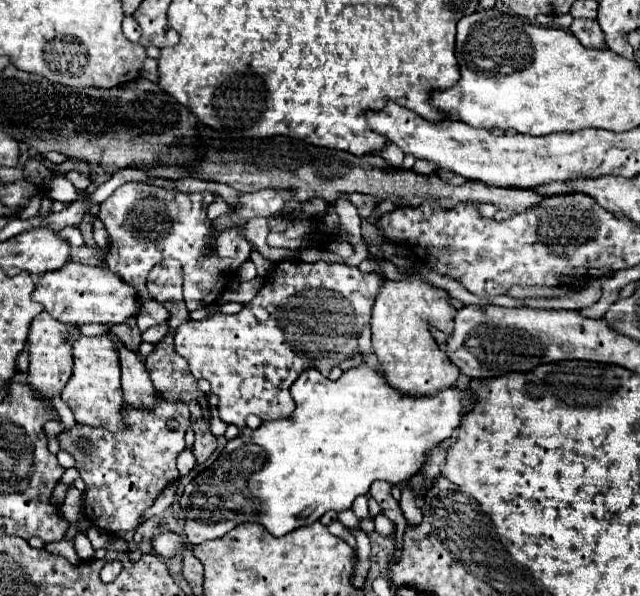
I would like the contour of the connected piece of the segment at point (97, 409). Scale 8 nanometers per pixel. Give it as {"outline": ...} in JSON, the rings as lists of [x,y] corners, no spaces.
{"outline":[[[81,335],[73,344],[73,360],[73,373],[68,384],[62,390],[62,400],[74,412],[76,422],[86,424],[86,426],[96,426],[96,428],[102,426],[110,432],[120,432],[122,428],[126,428],[124,420],[122,420],[124,400],[122,400],[122,392],[120,392],[120,356],[118,356],[116,344],[103,336],[87,337]]]}

